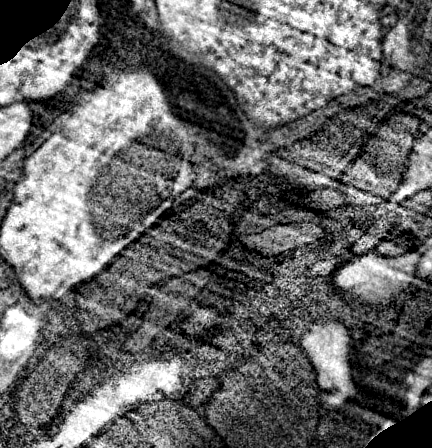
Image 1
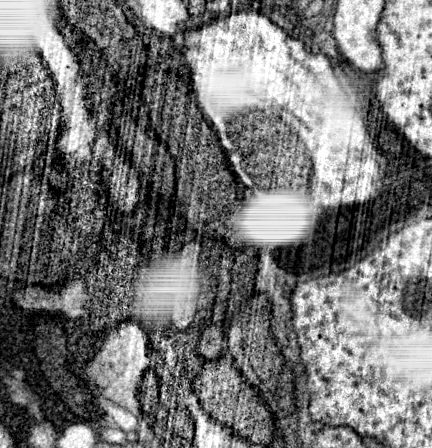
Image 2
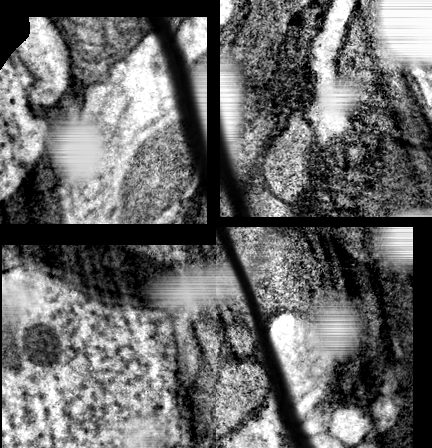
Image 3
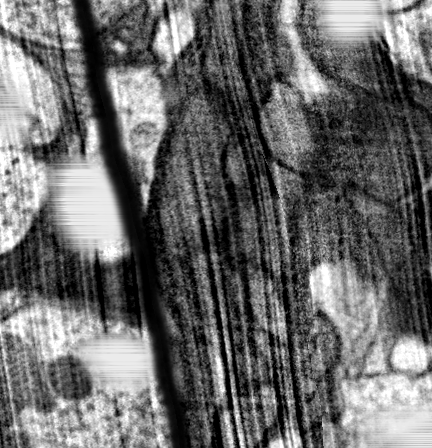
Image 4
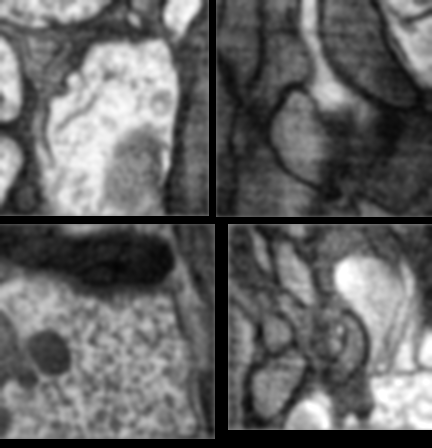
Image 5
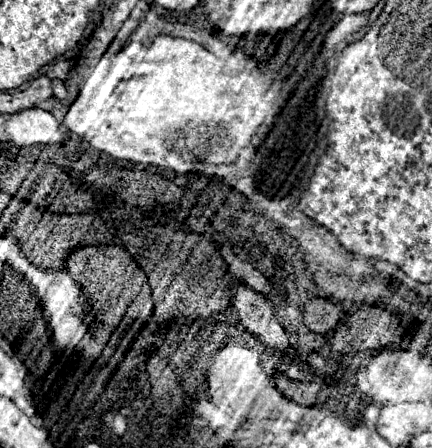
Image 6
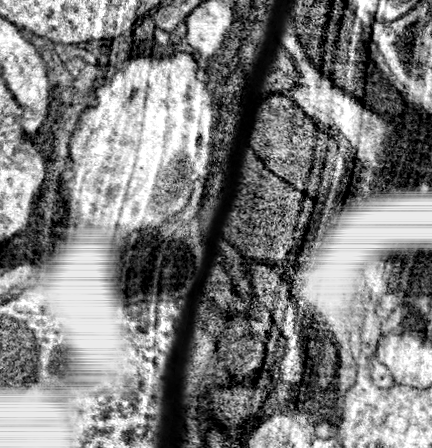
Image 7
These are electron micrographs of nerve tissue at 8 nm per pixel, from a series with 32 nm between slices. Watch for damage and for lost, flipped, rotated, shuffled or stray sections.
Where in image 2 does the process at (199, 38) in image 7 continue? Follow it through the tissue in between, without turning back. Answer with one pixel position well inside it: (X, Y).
(161, 11)

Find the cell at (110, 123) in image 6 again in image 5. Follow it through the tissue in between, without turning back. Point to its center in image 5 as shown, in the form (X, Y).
(112, 136)

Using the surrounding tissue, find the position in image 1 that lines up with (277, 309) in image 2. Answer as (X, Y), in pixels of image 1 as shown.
(282, 143)

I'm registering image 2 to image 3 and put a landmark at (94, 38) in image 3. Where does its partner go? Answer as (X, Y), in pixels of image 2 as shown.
(309, 10)

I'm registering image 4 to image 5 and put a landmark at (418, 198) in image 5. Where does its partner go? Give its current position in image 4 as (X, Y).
(411, 188)

